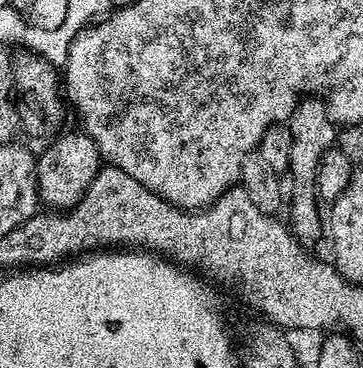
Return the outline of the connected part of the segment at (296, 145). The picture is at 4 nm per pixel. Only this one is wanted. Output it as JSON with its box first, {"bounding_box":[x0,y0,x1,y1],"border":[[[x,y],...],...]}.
{"bounding_box":[288,98,338,246],"border":[[[302,98],[288,120],[291,130],[291,162],[288,179],[293,179],[293,201],[289,204],[291,231],[302,245],[310,246],[323,236],[323,212],[320,212],[317,199],[317,171],[321,156],[337,143],[338,125],[329,117],[329,110],[320,98]]]}

